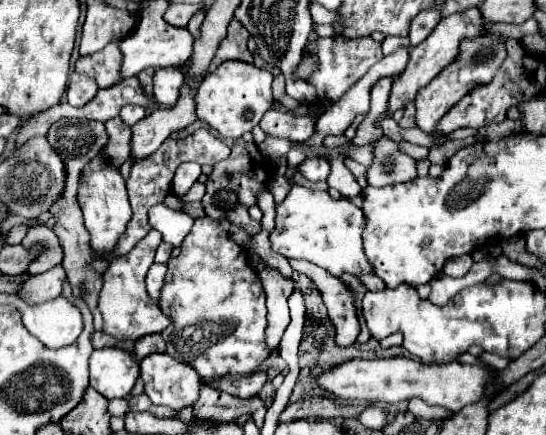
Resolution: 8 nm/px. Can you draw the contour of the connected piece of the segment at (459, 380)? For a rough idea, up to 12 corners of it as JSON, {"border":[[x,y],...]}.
{"border":[[352,359],[320,375],[342,399],[412,397],[458,413],[494,373],[458,361]]}

